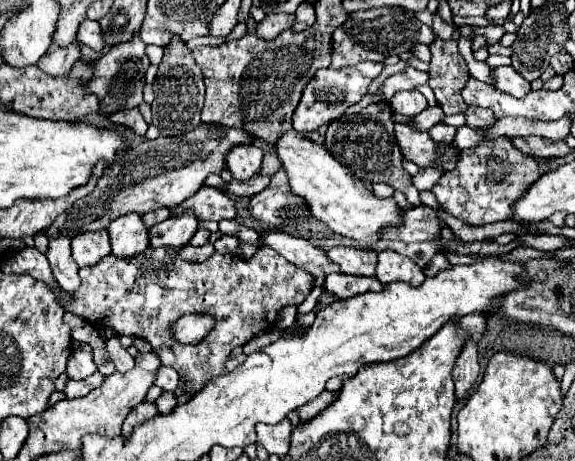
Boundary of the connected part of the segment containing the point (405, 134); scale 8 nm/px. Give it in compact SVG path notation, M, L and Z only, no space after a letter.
M396 124L394 134L402 156L420 168L440 166L442 170L452 170L456 166L458 150L452 144L436 144L428 132L416 132L408 124Z

